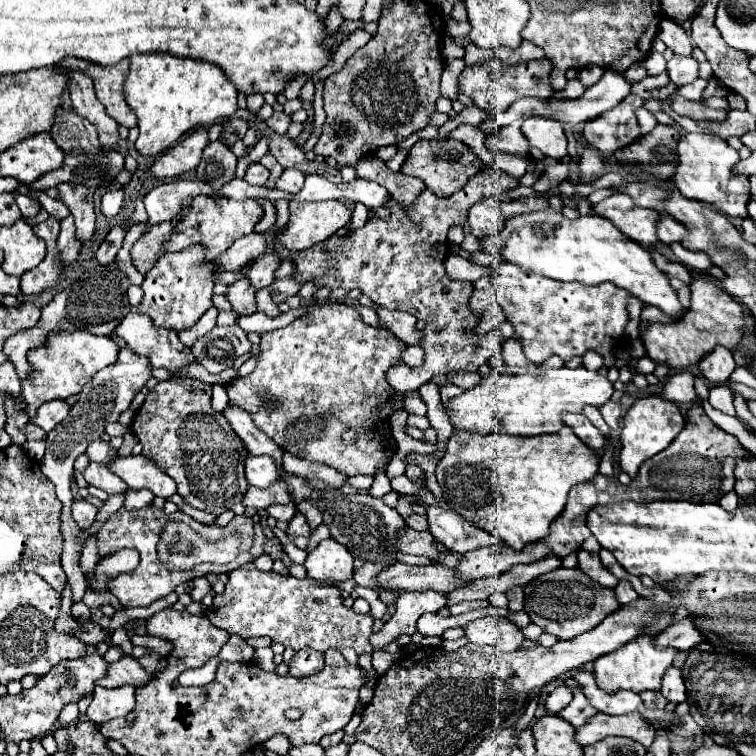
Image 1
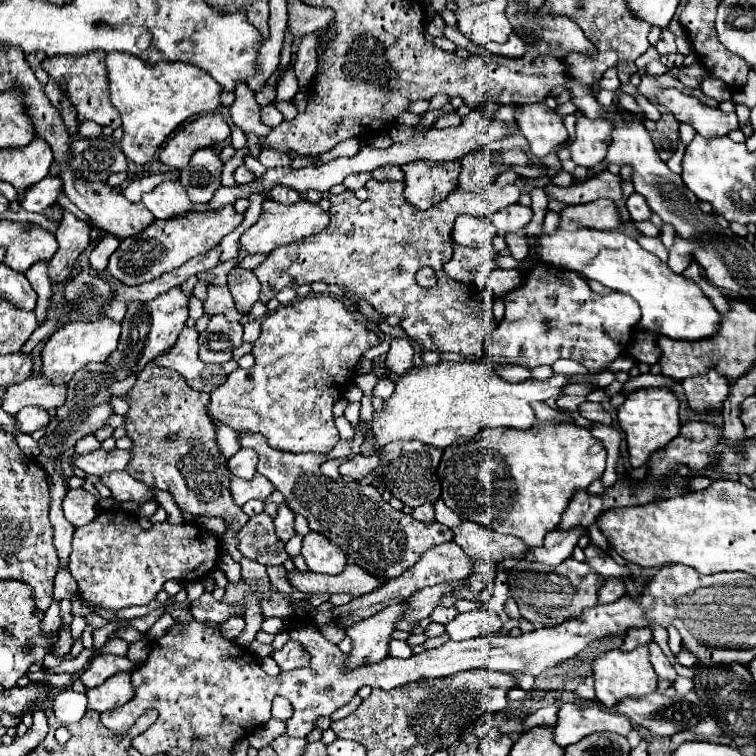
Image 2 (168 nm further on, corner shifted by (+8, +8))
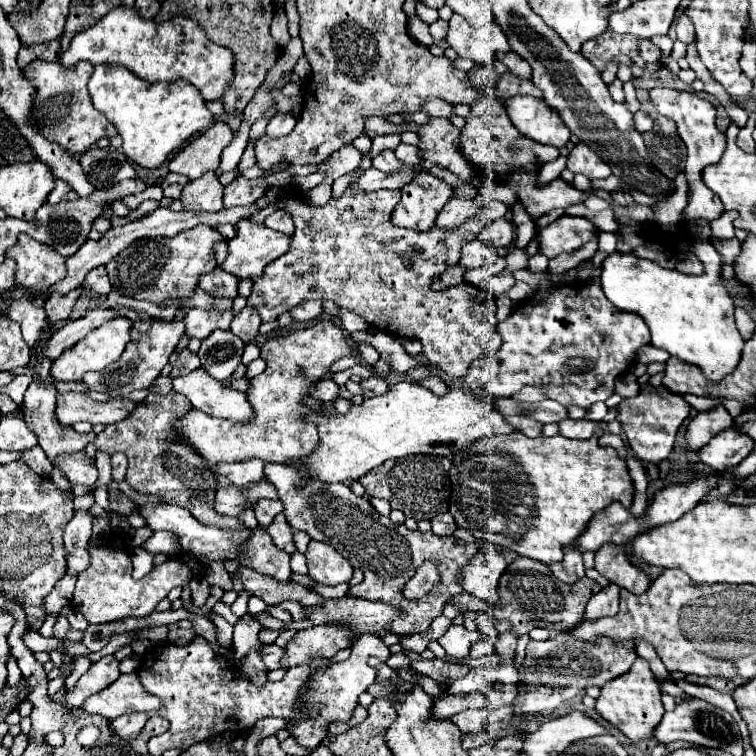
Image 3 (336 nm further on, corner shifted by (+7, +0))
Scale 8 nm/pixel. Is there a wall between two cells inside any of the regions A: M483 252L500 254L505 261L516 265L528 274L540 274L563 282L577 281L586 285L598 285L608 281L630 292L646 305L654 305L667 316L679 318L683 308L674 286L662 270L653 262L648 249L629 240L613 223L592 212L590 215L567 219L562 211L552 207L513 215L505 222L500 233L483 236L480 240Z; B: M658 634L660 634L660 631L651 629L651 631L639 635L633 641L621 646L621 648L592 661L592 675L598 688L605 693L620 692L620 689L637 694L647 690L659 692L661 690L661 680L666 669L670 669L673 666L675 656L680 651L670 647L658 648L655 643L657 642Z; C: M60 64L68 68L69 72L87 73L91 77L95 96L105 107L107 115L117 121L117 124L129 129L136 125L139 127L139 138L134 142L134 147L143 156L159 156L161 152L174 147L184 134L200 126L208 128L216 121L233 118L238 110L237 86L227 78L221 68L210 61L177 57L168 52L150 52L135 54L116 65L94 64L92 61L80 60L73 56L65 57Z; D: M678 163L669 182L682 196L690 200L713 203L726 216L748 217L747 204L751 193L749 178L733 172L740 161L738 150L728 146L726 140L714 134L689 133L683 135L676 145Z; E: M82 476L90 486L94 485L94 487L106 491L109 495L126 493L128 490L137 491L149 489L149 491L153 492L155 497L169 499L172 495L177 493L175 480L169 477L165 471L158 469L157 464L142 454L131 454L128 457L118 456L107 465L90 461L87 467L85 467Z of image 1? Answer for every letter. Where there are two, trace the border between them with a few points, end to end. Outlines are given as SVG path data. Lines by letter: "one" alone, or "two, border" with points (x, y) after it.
A: one
B: one
C: two, border (130, 58), (129, 70), (124, 82), (123, 96), (125, 102), (136, 114), (137, 124)
D: one
E: two, border (107, 465), (125, 483), (128, 489)

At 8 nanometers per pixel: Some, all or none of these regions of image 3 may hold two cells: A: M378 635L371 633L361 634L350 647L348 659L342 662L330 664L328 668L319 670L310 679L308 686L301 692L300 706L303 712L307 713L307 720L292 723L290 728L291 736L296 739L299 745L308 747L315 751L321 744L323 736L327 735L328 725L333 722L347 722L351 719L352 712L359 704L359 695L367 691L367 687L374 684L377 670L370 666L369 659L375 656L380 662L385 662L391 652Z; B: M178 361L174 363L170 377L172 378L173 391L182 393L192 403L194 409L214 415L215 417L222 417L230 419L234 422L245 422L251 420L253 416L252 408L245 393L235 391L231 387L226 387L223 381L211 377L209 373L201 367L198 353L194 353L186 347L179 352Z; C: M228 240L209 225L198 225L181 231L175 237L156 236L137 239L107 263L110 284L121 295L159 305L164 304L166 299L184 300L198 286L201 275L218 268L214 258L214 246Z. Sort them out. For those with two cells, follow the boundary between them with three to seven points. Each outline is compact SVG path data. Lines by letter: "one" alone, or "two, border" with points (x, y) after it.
A: one
B: two, border (200, 367), (198, 366), (183, 375), (172, 378)
C: one

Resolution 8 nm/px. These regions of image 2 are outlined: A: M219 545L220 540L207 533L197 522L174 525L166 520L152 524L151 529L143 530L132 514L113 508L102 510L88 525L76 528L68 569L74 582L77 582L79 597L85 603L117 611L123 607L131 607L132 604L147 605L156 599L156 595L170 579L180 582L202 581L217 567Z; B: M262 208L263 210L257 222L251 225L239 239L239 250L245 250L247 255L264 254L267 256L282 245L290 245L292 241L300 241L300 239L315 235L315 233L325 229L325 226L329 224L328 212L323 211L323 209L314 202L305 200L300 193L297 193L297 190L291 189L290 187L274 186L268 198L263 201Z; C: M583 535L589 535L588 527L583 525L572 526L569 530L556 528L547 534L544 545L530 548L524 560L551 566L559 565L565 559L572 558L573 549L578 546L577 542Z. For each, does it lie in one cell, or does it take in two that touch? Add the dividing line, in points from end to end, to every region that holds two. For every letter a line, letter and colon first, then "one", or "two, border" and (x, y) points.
A: one
B: two, border (268, 198), (285, 205), (294, 204), (302, 198)
C: one

